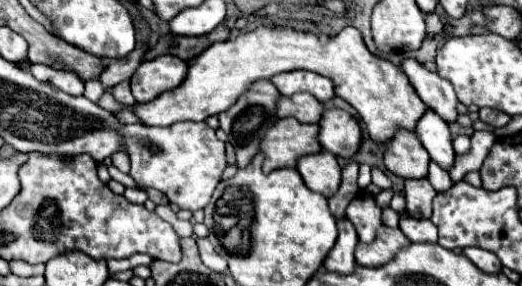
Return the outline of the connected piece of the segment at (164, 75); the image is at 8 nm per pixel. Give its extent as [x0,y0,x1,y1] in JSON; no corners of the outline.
[131,55,187,103]

